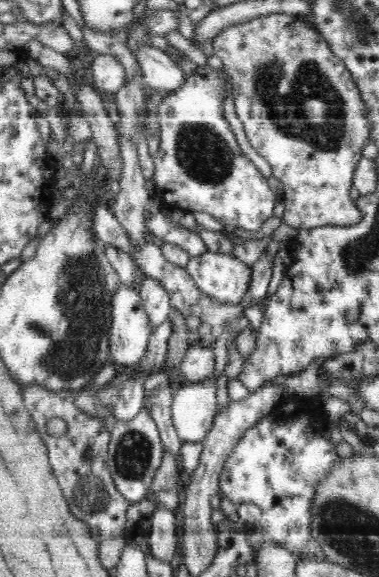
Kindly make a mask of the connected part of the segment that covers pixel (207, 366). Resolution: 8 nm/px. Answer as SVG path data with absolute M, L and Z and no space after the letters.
M194 343L186 349L180 361L178 373L189 384L194 384L202 379L212 377L214 372L213 346L204 347Z

